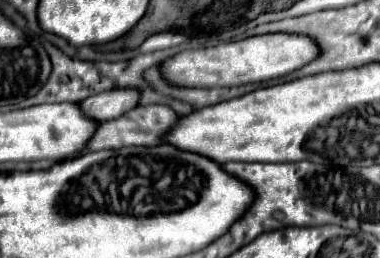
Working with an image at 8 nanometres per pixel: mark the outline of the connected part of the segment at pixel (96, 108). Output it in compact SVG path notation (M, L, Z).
M131 88L107 90L101 94L89 96L87 100L81 100L79 108L83 108L83 114L87 118L91 118L95 122L107 122L107 120L121 116L129 108L135 108L137 100L139 100L137 90L131 90Z

